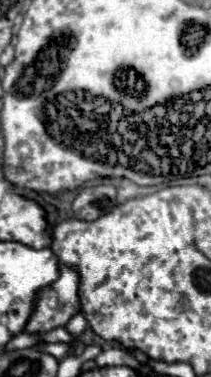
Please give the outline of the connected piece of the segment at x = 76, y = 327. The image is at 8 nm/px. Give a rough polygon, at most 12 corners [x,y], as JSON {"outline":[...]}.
{"outline":[[74,315],[66,331],[80,335],[86,331],[88,323],[82,315]]}

